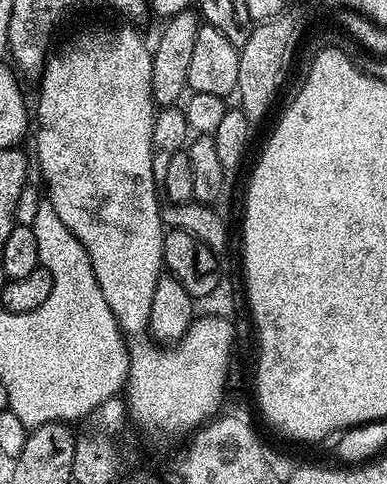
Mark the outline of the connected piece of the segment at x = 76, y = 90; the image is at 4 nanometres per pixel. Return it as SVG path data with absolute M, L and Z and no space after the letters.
M134 24L115 25L112 29L87 29L76 37L71 37L63 46L56 48L48 56L43 67L39 85L39 130L35 133L35 153L39 156L39 169L47 180L46 196L53 203L57 215L73 235L85 247L89 259L93 263L93 275L97 275L97 283L101 287L101 295L105 295L105 303L117 319L120 329L128 338L134 339L148 332L149 311L153 307L153 287L159 282L163 263L163 234L165 225L159 222L159 201L161 193L153 175L153 123L157 106L151 98L151 59L153 56L149 45L143 42L143 37L134 29Z

